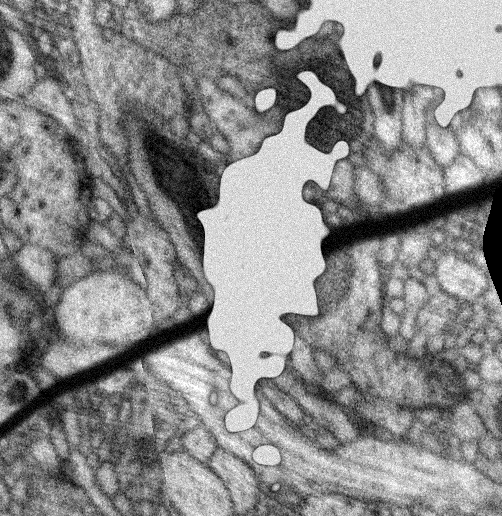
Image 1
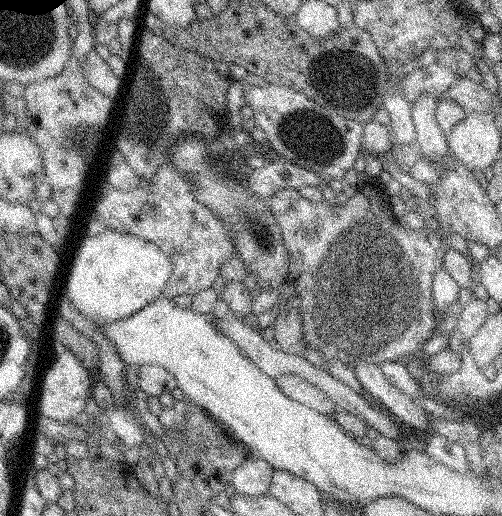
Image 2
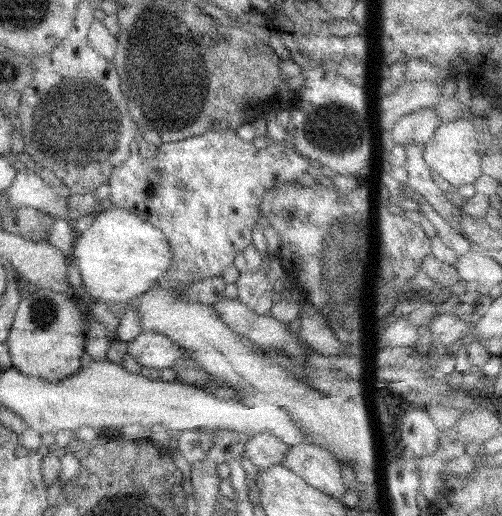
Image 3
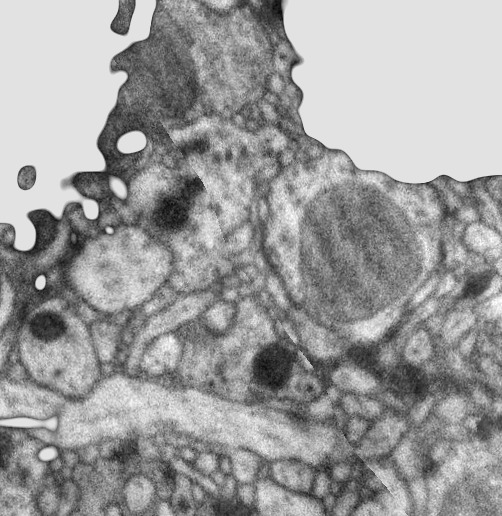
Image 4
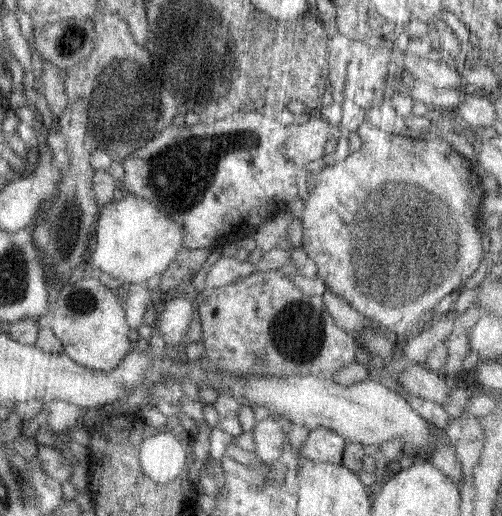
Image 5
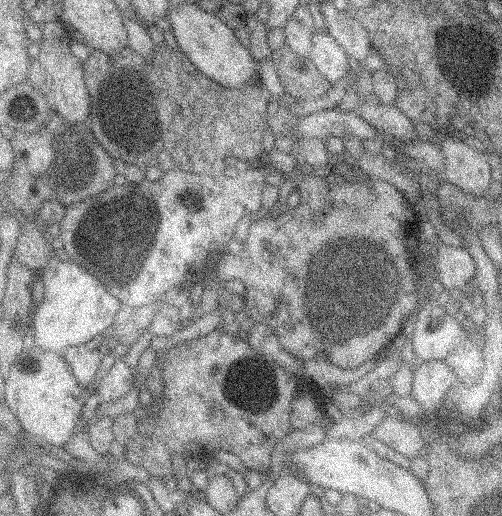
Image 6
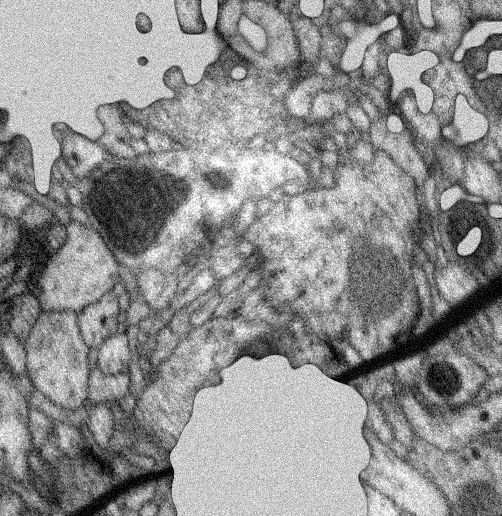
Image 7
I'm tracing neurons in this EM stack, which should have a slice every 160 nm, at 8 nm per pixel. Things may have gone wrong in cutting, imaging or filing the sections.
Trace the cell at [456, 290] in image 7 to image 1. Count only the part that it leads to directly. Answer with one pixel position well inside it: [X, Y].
[463, 282]

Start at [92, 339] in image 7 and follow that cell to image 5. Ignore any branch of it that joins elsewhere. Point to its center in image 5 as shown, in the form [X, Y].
[133, 298]

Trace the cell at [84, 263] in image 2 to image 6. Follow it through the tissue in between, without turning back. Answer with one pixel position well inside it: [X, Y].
[76, 307]

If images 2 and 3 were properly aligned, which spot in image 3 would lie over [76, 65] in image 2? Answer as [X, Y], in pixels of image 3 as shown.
[75, 35]

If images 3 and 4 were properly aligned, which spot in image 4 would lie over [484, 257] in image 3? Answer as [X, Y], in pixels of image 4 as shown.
[501, 232]

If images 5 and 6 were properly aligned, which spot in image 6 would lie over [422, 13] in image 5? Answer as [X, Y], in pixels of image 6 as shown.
[358, 58]

